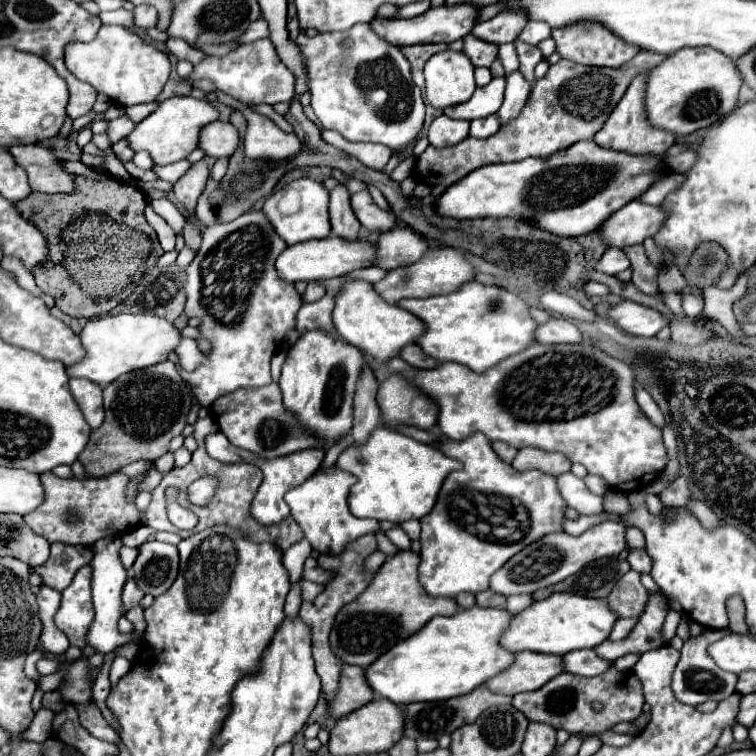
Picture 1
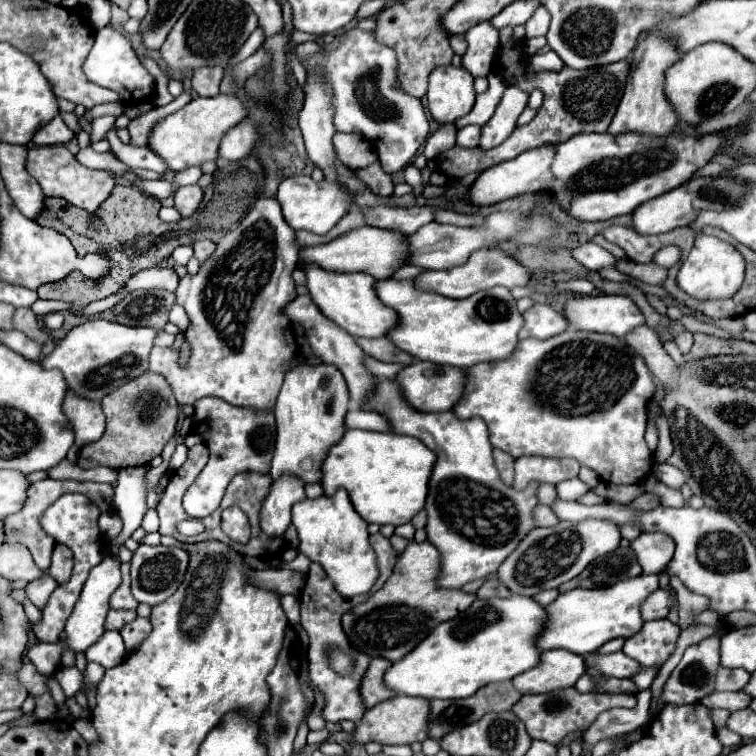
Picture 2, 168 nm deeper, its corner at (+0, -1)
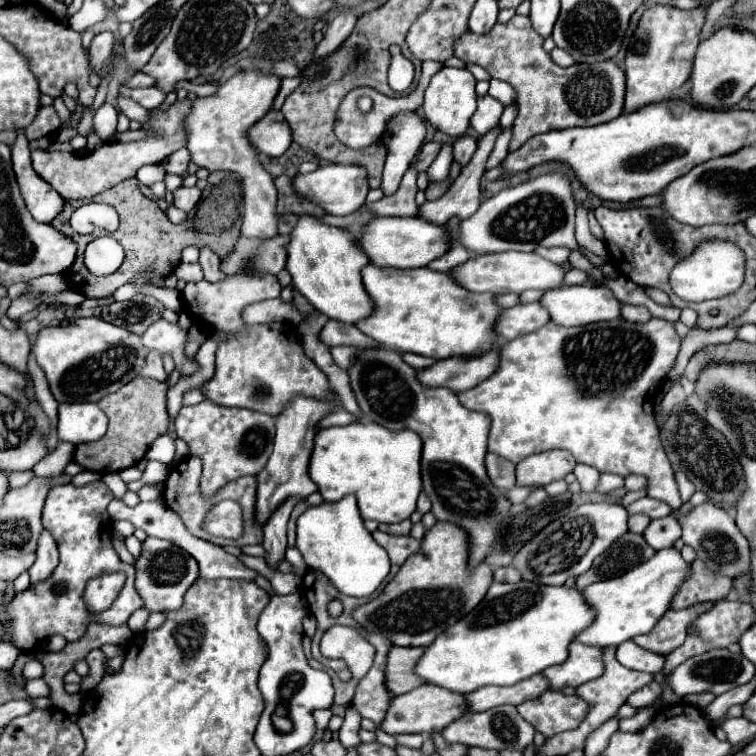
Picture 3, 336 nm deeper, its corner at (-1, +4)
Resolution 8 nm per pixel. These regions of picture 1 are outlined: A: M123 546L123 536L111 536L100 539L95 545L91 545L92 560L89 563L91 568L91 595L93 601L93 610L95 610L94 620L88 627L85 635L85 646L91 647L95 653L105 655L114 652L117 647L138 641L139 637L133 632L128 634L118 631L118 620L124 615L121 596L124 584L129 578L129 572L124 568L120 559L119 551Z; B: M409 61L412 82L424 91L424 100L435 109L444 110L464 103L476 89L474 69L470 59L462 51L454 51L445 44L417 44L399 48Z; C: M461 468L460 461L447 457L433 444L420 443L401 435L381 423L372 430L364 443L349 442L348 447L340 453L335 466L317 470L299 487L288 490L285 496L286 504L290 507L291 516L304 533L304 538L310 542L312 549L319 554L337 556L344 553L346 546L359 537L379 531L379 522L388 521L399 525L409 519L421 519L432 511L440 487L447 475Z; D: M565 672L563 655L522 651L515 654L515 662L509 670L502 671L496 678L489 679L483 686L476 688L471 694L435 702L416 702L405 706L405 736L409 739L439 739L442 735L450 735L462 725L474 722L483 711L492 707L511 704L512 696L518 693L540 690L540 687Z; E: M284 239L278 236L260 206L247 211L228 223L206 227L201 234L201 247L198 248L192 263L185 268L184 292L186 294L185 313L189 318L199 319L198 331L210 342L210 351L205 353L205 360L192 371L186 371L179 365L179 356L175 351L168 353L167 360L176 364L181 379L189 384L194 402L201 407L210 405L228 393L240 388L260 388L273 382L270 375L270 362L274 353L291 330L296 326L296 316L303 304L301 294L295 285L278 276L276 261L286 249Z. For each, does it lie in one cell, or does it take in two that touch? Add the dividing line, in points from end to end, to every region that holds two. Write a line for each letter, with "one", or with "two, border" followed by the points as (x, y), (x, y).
A: one
B: two, border (446, 47), (436, 52), (424, 64), (422, 69), (424, 90)
C: two, border (335, 466), (349, 472), (356, 480), (346, 497), (349, 510), (358, 517), (379, 521)
D: two, border (484, 684), (495, 692), (511, 696)
E: one

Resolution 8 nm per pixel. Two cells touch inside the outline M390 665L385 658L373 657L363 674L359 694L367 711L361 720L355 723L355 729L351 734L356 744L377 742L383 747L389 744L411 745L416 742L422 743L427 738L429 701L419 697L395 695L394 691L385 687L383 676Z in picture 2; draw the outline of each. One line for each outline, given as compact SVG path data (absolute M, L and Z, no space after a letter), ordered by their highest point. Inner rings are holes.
M373 657L371 659L371 663L369 663L367 671L363 674L363 679L361 679L359 686L359 694L366 709L370 709L376 704L394 697L394 691L385 687L383 681L386 669L390 665L391 663L385 658Z
M394 695L376 706L367 709L361 720L355 723L351 734L356 744L365 745L368 742L377 742L383 747L389 744L411 745L422 743L427 738L429 718L429 701L424 698Z

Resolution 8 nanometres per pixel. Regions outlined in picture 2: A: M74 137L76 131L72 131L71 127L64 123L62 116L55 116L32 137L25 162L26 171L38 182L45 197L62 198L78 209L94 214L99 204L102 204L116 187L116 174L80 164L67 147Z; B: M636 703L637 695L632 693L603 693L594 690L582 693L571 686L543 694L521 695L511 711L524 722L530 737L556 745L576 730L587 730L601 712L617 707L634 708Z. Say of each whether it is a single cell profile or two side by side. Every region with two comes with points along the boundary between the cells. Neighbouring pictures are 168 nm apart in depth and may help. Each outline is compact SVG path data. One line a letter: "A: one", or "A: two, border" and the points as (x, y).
A: two, border (31, 144), (49, 145), (66, 145)
B: one

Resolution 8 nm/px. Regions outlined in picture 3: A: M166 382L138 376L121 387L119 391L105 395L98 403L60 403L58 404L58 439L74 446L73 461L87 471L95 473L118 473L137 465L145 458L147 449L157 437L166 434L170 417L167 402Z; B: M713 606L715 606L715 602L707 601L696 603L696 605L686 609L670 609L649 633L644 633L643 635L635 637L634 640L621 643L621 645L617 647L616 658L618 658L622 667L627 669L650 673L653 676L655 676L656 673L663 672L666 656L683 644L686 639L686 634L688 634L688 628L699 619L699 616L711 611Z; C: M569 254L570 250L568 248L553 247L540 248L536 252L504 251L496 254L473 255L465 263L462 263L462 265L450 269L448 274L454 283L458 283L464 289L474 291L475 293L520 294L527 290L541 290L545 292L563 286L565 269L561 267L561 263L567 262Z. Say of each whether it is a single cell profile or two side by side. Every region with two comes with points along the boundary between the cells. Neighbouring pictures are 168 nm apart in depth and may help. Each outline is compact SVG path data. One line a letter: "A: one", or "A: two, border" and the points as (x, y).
A: two, border (98, 403), (98, 406), (107, 418), (106, 430), (96, 440), (74, 446)
B: two, border (634, 639), (647, 650), (665, 656)
C: two, border (535, 252), (548, 260), (560, 264)

